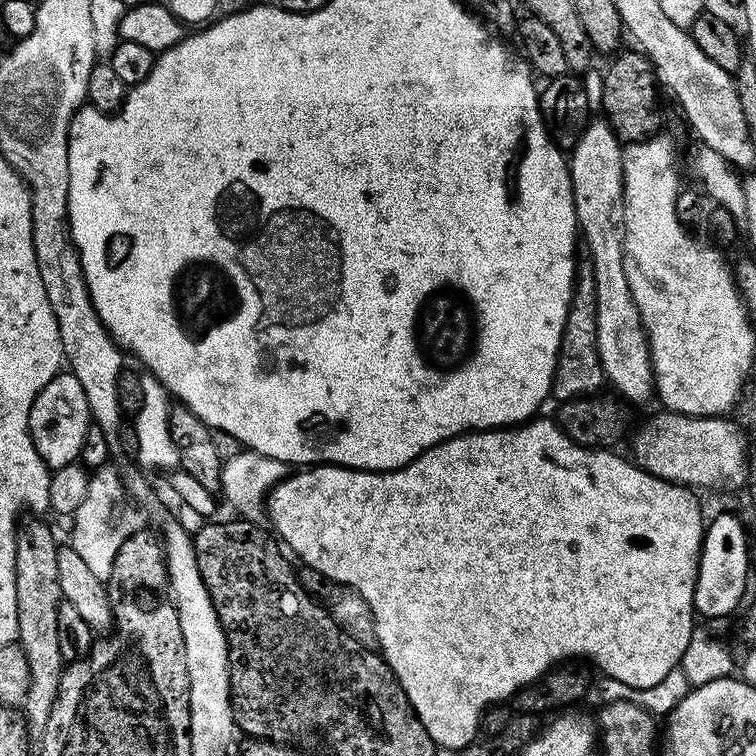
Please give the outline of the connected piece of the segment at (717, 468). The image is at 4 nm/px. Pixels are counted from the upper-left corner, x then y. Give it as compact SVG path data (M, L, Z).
M659 411L641 426L640 433L632 440L631 455L641 468L662 480L696 490L720 488L723 484L743 489L749 483L749 437L735 419Z

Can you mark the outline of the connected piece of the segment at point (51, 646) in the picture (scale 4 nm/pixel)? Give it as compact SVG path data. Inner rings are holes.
M28 520L16 530L14 590L18 598L18 630L16 635L26 654L30 670L30 686L22 711L27 727L36 734L43 733L58 694L60 674L66 667L62 650L58 650L58 606L62 603L62 586L58 586L57 533L44 520ZM56 535L56 536L55 536ZM33 728L33 729L32 729Z

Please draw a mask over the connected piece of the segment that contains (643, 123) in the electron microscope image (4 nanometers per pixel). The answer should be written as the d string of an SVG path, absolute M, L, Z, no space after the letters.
M620 50L611 57L608 69L604 72L604 85L600 88L600 104L604 107L603 115L608 124L614 130L614 134L625 145L637 144L640 140L648 140L651 136L657 135L660 128L660 92L656 79L656 69L648 57L640 50L624 52Z

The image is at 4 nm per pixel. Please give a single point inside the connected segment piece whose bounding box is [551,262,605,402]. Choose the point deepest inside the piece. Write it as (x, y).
(578, 373)

